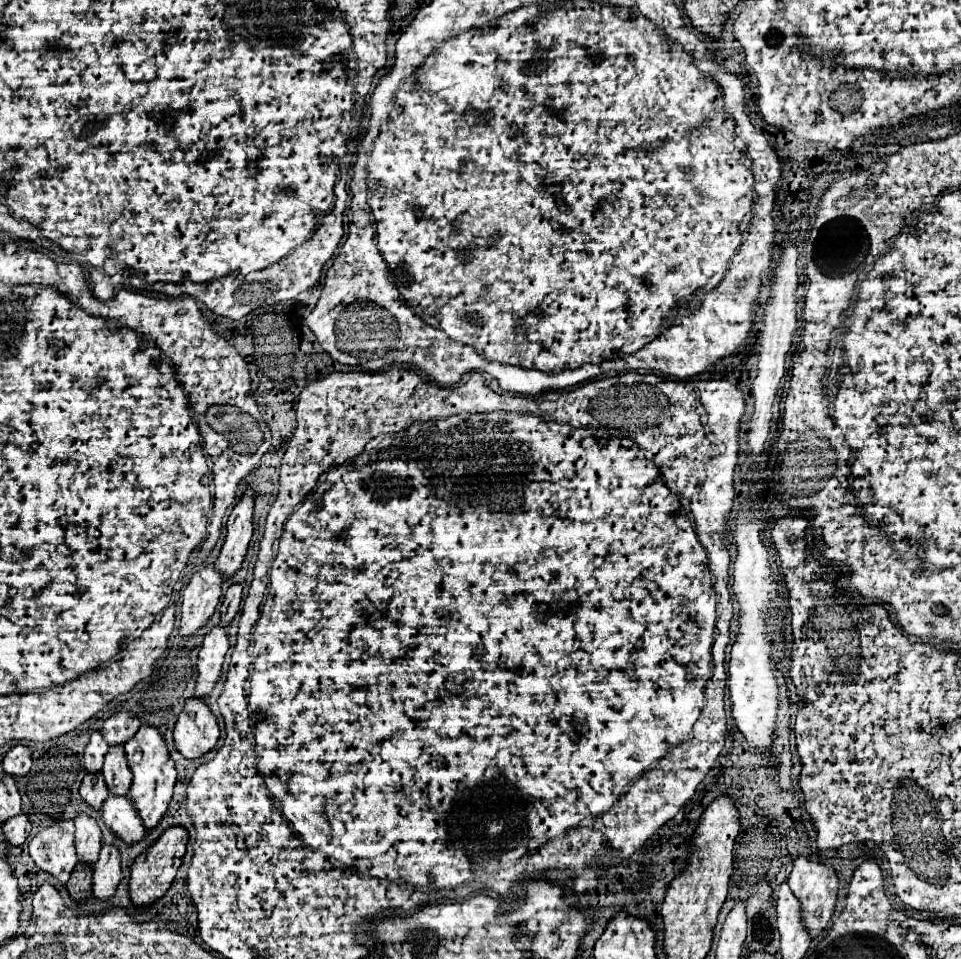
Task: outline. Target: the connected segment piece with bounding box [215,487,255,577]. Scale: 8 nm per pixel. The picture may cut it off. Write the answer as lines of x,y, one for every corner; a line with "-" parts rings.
249,487
229,515
227,537
221,555
215,561
223,577
231,577
233,573
237,573
243,563
247,545
253,535
253,505
255,505
255,493

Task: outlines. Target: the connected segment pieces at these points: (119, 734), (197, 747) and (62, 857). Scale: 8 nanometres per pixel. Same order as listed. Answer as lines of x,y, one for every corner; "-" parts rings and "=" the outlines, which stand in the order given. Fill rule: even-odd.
121,709
103,721
103,735
109,745
125,743
133,733
137,733
139,727
141,727
139,717
127,709
=
185,699
183,711
175,723
175,747
187,757
195,759
205,755
219,741
219,725
205,699
=
71,819
53,821
29,841
29,855
41,871
55,875
63,885
77,865
77,851
73,851
75,827

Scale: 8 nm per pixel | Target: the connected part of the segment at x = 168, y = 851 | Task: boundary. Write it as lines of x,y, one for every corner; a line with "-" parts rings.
173,825
169,829
165,829
161,833
161,837
157,841
153,841
131,865
131,901
135,905
151,905
153,901
157,901
159,897
165,895
165,891
169,889
171,881
175,879
175,873
179,869
179,865
183,863
183,855
185,855
185,847
189,841
189,831
183,825

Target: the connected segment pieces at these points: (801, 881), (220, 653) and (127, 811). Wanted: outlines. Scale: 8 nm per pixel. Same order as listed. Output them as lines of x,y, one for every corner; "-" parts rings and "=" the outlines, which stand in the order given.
799,855
793,861
793,871
789,875
789,887
803,905
803,917
805,917
807,929
811,931
813,937
817,937
827,927
827,923
835,911
835,899
837,899
837,889
839,889
839,879
837,879
835,869
831,865
815,863
815,861
807,859
805,855
=
221,625
213,627
203,637
203,645
197,661
197,671
199,671
197,691
195,691
197,697
207,697
213,691
213,685
219,679
227,649
229,649
229,639
227,639
227,631
=
109,795
109,797
105,799
101,811
103,811
103,821
105,821
105,825
107,825
113,833
117,833
125,843
137,843
137,841
143,839
145,827
143,827
143,823
141,823
141,817
137,815
137,809
133,809
133,801
131,801
127,795

